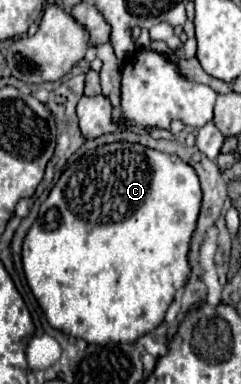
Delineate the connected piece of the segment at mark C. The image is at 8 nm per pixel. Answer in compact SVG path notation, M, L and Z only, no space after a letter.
M114 142L104 144L94 150L88 150L84 156L80 156L76 162L72 162L60 176L60 180L50 190L48 198L42 202L36 222L32 224L30 232L26 234L24 246L22 246L22 264L24 274L30 284L32 294L36 296L40 308L44 310L48 322L52 328L62 330L64 334L76 336L86 340L88 344L108 344L108 342L134 342L136 338L152 332L162 320L164 314L174 300L174 294L184 288L190 276L190 264L188 264L188 252L190 252L190 240L192 232L196 230L196 220L200 214L202 204L202 188L196 170L190 164L184 164L178 156L156 152L152 148L144 148L140 144L132 142Z

